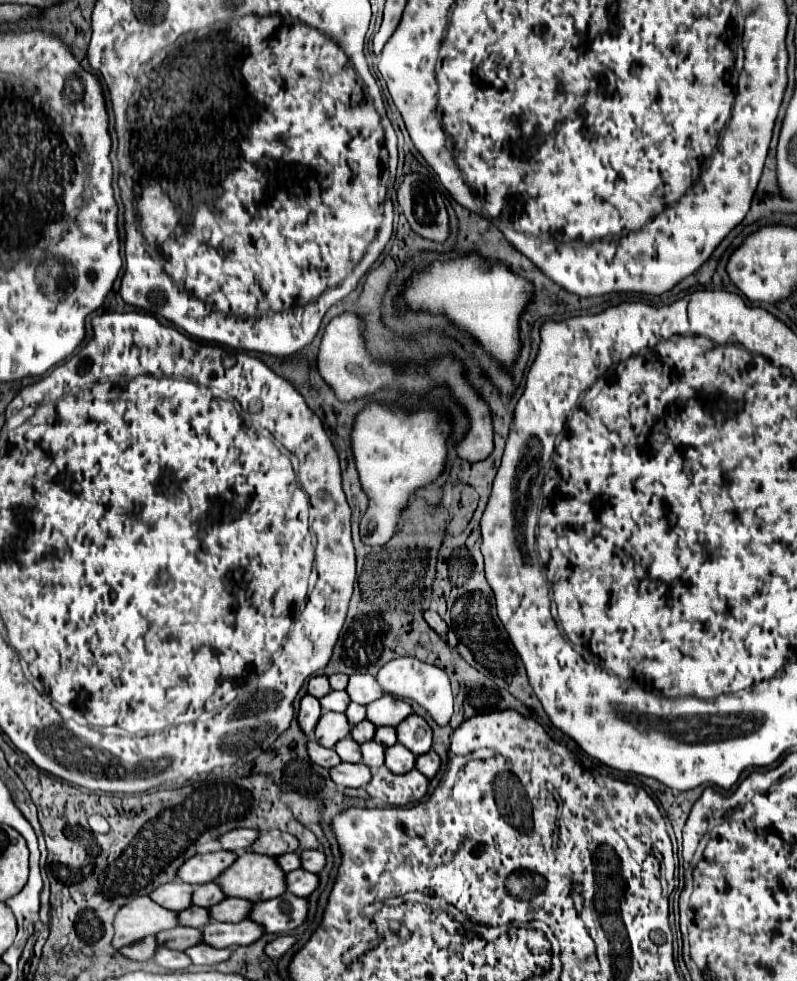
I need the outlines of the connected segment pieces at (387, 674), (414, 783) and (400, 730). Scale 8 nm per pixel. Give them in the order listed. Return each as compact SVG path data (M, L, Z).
M395 658L379 670L377 682L383 688L383 692L389 692L399 698L415 700L419 706L423 706L431 714L431 718L439 726L449 724L449 718L453 714L453 692L451 692L451 684L449 684L447 674L441 668L419 662L417 658Z
M381 766L365 790L371 798L377 798L389 806L405 806L421 800L427 786L429 778L425 778L419 770L411 770L409 774L393 774L387 766Z
M411 714L395 730L397 730L397 742L409 748L415 756L431 750L431 728L421 716Z

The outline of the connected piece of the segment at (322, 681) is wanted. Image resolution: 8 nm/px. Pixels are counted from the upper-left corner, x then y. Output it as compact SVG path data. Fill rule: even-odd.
M313 676L313 678L309 680L309 684L307 684L307 692L309 692L311 696L315 696L315 698L321 698L321 696L329 694L329 692L331 692L331 686L329 686L327 676Z

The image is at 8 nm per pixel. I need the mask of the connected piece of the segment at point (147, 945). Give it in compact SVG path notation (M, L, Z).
M147 936L147 938L143 938L141 942L133 942L133 944L129 944L129 946L119 948L121 956L125 956L125 958L129 958L129 960L137 960L137 962L141 962L141 960L151 960L153 954L155 954L155 950L157 950L157 942L155 942L153 936Z

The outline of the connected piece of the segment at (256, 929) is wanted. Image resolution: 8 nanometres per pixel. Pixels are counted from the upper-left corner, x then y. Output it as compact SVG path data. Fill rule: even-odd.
M241 920L237 924L233 922L209 922L201 928L201 942L209 944L213 948L235 948L235 946L247 946L263 936L261 926L249 920Z

